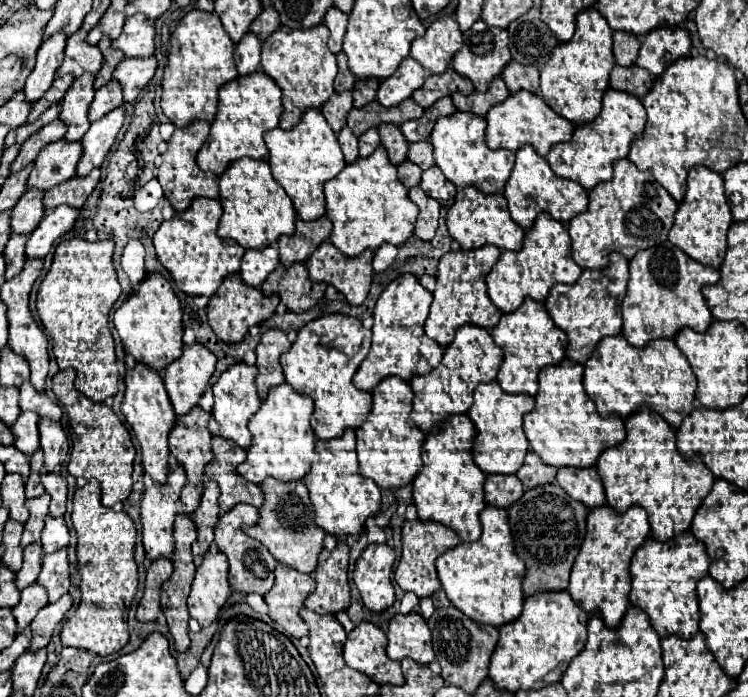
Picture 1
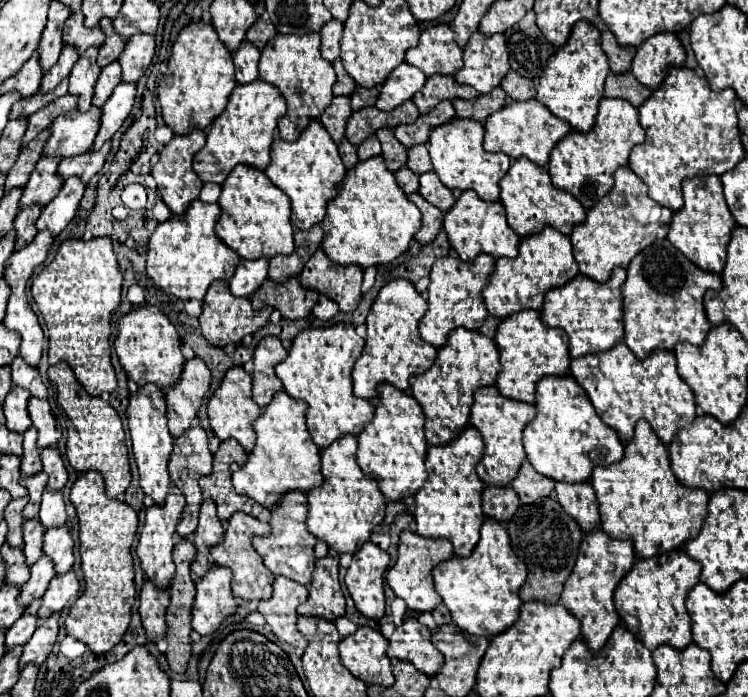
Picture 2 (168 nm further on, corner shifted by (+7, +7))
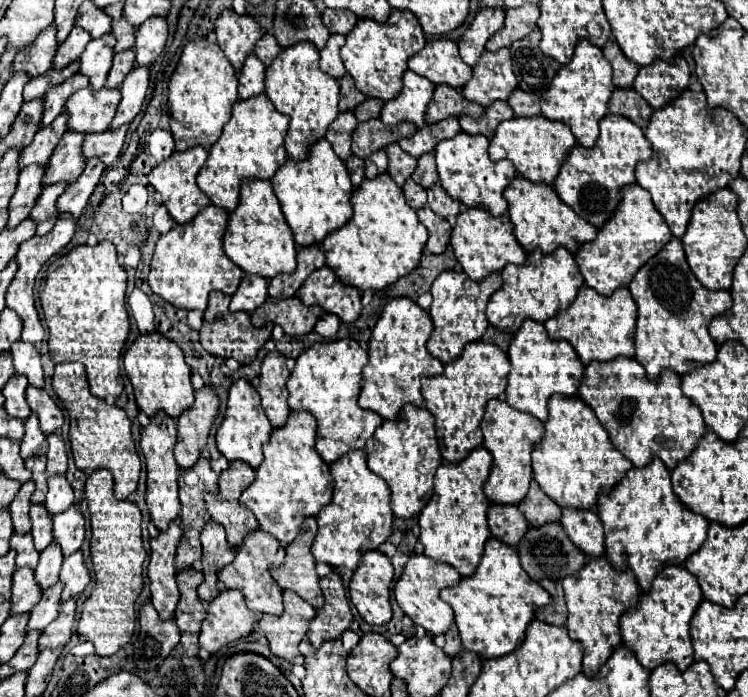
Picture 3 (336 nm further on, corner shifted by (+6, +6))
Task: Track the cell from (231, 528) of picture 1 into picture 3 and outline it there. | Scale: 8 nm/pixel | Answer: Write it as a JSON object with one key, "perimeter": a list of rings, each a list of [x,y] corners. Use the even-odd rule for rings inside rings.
{"perimeter":[[[261,529],[249,533],[249,537],[243,541],[243,545],[237,549],[235,561],[227,565],[223,571],[219,571],[219,581],[227,589],[237,589],[243,593],[247,607],[257,613],[269,613],[269,615],[281,615],[283,613],[283,591],[271,577],[273,567],[281,567],[285,559],[285,549],[275,541],[273,537],[267,537]]]}

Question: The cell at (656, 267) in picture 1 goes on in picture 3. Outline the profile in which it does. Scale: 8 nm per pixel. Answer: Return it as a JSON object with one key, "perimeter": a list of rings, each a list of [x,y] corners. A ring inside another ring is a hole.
{"perimeter":[[[673,237],[647,265],[643,265],[629,285],[629,291],[639,307],[635,331],[635,359],[645,367],[647,377],[657,381],[663,371],[685,375],[697,365],[715,361],[717,345],[711,341],[707,325],[713,317],[723,315],[731,307],[729,291],[713,293],[705,289],[691,273],[681,239]]]}

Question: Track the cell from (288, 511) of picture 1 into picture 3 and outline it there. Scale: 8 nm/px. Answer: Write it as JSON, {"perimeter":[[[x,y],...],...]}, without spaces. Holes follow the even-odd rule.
{"perimeter":[[[309,517],[303,523],[299,537],[287,547],[285,565],[273,569],[273,579],[283,591],[293,591],[315,609],[323,607],[323,593],[319,589],[319,577],[315,573],[315,561],[311,557],[311,543],[317,535],[317,521]]]}

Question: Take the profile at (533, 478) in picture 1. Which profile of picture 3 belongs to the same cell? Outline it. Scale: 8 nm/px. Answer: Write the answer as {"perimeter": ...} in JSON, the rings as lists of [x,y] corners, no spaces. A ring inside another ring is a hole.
{"perimeter":[[[535,481],[531,483],[527,497],[523,499],[523,505],[519,505],[519,511],[525,515],[525,519],[533,527],[561,521],[561,509],[555,505],[555,501],[551,501],[545,493],[541,493],[541,489],[539,489],[539,485],[535,485]]]}

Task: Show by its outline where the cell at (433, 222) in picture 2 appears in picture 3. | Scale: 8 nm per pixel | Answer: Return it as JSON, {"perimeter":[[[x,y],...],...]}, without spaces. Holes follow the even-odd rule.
{"perimeter":[[[423,207],[417,211],[419,221],[429,229],[429,241],[427,241],[427,251],[433,255],[439,255],[445,251],[445,247],[449,245],[449,237],[451,237],[451,225],[443,219],[437,217],[429,207]]]}

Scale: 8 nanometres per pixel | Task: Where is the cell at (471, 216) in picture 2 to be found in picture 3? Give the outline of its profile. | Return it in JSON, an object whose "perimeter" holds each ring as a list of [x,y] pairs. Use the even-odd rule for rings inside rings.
{"perimeter":[[[467,209],[457,217],[457,225],[451,233],[451,247],[455,251],[455,257],[463,271],[473,281],[483,281],[493,271],[501,271],[503,265],[523,265],[527,259],[527,253],[521,249],[513,235],[513,223],[507,215],[503,217],[489,217],[489,213],[483,213],[483,209]]]}

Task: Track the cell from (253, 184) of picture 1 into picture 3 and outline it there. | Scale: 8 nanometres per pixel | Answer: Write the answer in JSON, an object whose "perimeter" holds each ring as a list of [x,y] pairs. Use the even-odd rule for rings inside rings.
{"perimeter":[[[251,179],[241,185],[241,199],[237,209],[229,215],[223,247],[227,257],[235,265],[239,265],[241,271],[249,275],[261,275],[265,279],[273,279],[279,273],[295,271],[297,245],[291,237],[291,229],[283,217],[281,205],[269,181]]]}

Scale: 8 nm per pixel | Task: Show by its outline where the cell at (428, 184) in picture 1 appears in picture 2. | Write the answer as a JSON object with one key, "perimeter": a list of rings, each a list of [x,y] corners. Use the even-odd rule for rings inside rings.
{"perimeter":[[[432,170],[426,172],[426,174],[420,174],[420,190],[418,190],[428,202],[432,202],[434,206],[438,206],[440,210],[448,210],[456,198],[452,194],[450,188],[446,188],[440,180],[438,180],[438,174],[434,174]]]}

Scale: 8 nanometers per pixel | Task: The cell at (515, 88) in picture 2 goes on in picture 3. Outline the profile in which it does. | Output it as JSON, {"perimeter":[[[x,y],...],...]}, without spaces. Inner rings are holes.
{"perimeter":[[[515,89],[515,93],[511,93],[507,103],[513,107],[517,117],[535,117],[535,115],[541,115],[539,97],[535,93],[525,93],[521,89]]]}

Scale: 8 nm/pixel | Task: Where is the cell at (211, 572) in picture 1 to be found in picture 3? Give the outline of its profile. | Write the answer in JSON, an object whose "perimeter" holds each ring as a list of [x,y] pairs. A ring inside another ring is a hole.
{"perimeter":[[[223,591],[207,605],[207,619],[199,635],[201,647],[215,655],[223,645],[245,639],[255,631],[257,615],[245,605],[239,591]]]}

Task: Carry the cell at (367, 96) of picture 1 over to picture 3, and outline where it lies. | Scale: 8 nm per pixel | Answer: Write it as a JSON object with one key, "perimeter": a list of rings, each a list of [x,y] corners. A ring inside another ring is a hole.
{"perimeter":[[[365,99],[363,105],[359,105],[359,109],[355,109],[355,117],[357,121],[369,121],[369,119],[379,119],[379,113],[383,109],[383,101],[379,99]]]}

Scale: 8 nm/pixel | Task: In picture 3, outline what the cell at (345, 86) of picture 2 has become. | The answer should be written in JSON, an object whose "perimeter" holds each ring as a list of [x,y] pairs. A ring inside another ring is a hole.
{"perimeter":[[[345,75],[341,81],[341,101],[339,101],[339,111],[353,111],[357,105],[365,101],[365,95],[355,87],[355,81],[351,75]]]}

